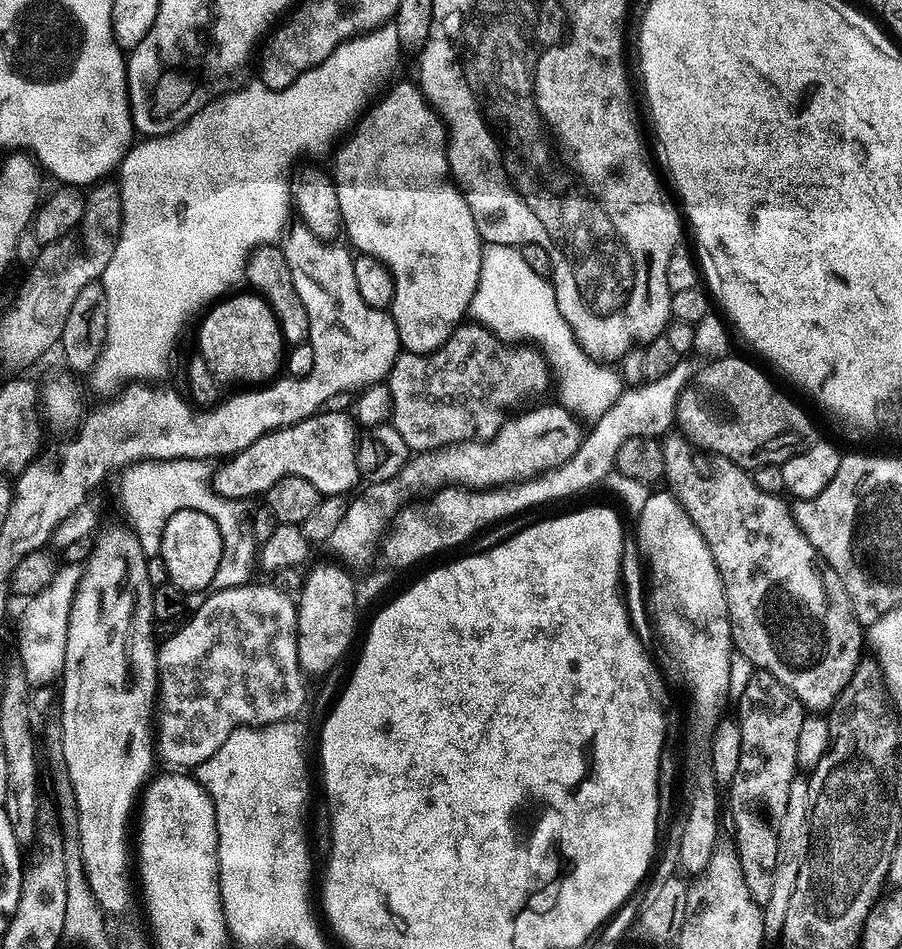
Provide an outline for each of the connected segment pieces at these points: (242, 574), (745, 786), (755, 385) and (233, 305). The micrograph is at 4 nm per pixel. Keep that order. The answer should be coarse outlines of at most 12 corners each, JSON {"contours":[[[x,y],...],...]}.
{"contours":[[[205,460],[135,462],[120,500],[144,555],[178,510],[222,534],[217,589],[249,583],[250,508],[214,487]],[[774,674],[738,697],[726,802],[740,856],[778,858],[806,709]],[[735,354],[693,371],[674,424],[751,470],[813,443],[811,418]],[[259,294],[203,313],[198,354],[225,385],[267,385],[285,363]]]}

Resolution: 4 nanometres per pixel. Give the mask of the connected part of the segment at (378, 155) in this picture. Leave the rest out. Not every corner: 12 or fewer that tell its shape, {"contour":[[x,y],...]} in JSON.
{"contour":[[393,83],[335,149],[401,349],[469,315],[482,241],[443,121]]}

